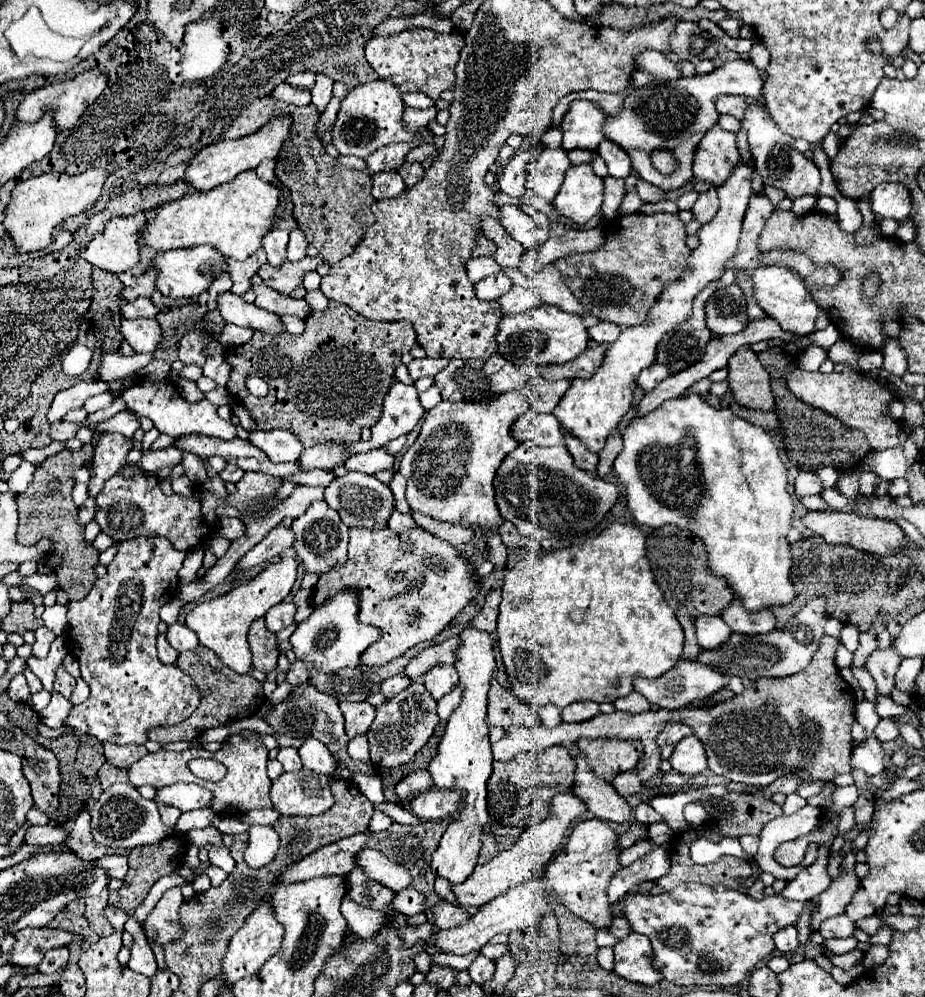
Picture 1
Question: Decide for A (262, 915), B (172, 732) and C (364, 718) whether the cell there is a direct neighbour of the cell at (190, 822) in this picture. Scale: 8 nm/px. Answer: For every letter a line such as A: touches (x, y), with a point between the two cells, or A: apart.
A: apart
B: apart
C: apart

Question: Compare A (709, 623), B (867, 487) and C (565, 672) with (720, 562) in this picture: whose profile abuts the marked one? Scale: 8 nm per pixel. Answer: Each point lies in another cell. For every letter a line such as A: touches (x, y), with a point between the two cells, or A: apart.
A: apart
B: apart
C: touches (639, 525)

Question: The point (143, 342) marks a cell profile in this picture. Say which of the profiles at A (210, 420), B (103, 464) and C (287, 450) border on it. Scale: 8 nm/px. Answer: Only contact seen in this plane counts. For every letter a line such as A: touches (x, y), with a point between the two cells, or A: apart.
A: apart
B: apart
C: apart

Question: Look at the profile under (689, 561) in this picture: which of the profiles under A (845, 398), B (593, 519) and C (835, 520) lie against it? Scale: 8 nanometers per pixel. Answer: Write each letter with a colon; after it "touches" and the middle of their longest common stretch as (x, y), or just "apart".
A: apart
B: apart
C: apart

